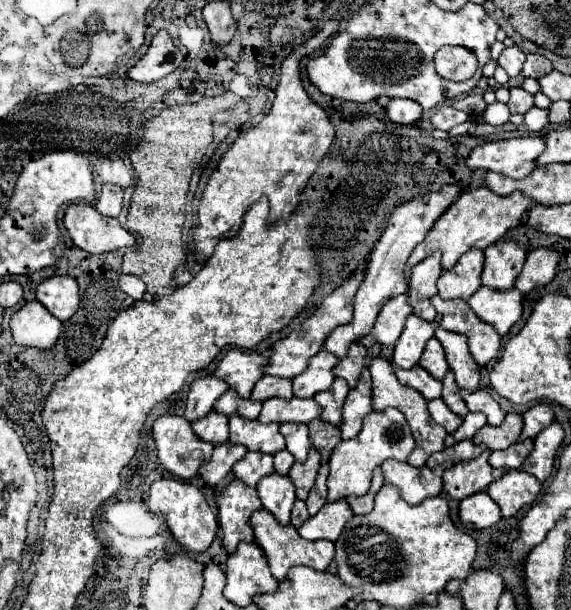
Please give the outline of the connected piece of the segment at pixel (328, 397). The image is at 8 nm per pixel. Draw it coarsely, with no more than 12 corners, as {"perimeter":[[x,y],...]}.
{"perimeter":[[334,379],[328,391],[314,395],[322,421],[340,425],[342,403],[350,387]]}

